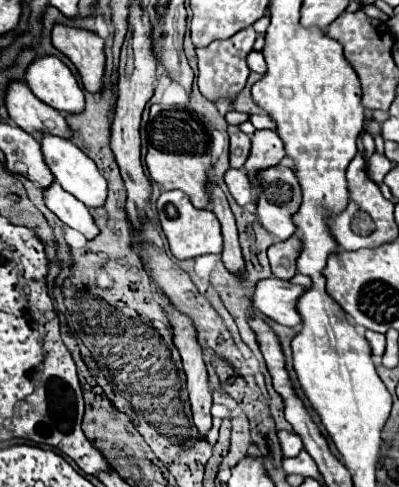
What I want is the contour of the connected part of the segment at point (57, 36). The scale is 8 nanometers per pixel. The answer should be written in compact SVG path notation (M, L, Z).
M55 25L51 37L53 45L77 67L83 87L89 93L101 93L105 73L105 41L97 33L65 25Z

